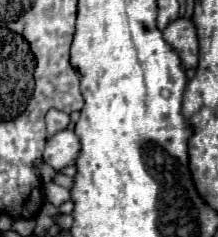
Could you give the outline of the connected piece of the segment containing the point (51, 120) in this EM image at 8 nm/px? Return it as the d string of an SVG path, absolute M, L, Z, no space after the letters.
M49 110L45 120L47 120L47 132L49 132L49 136L65 130L69 126L69 122L71 122L69 114L67 112L61 112L61 110Z

